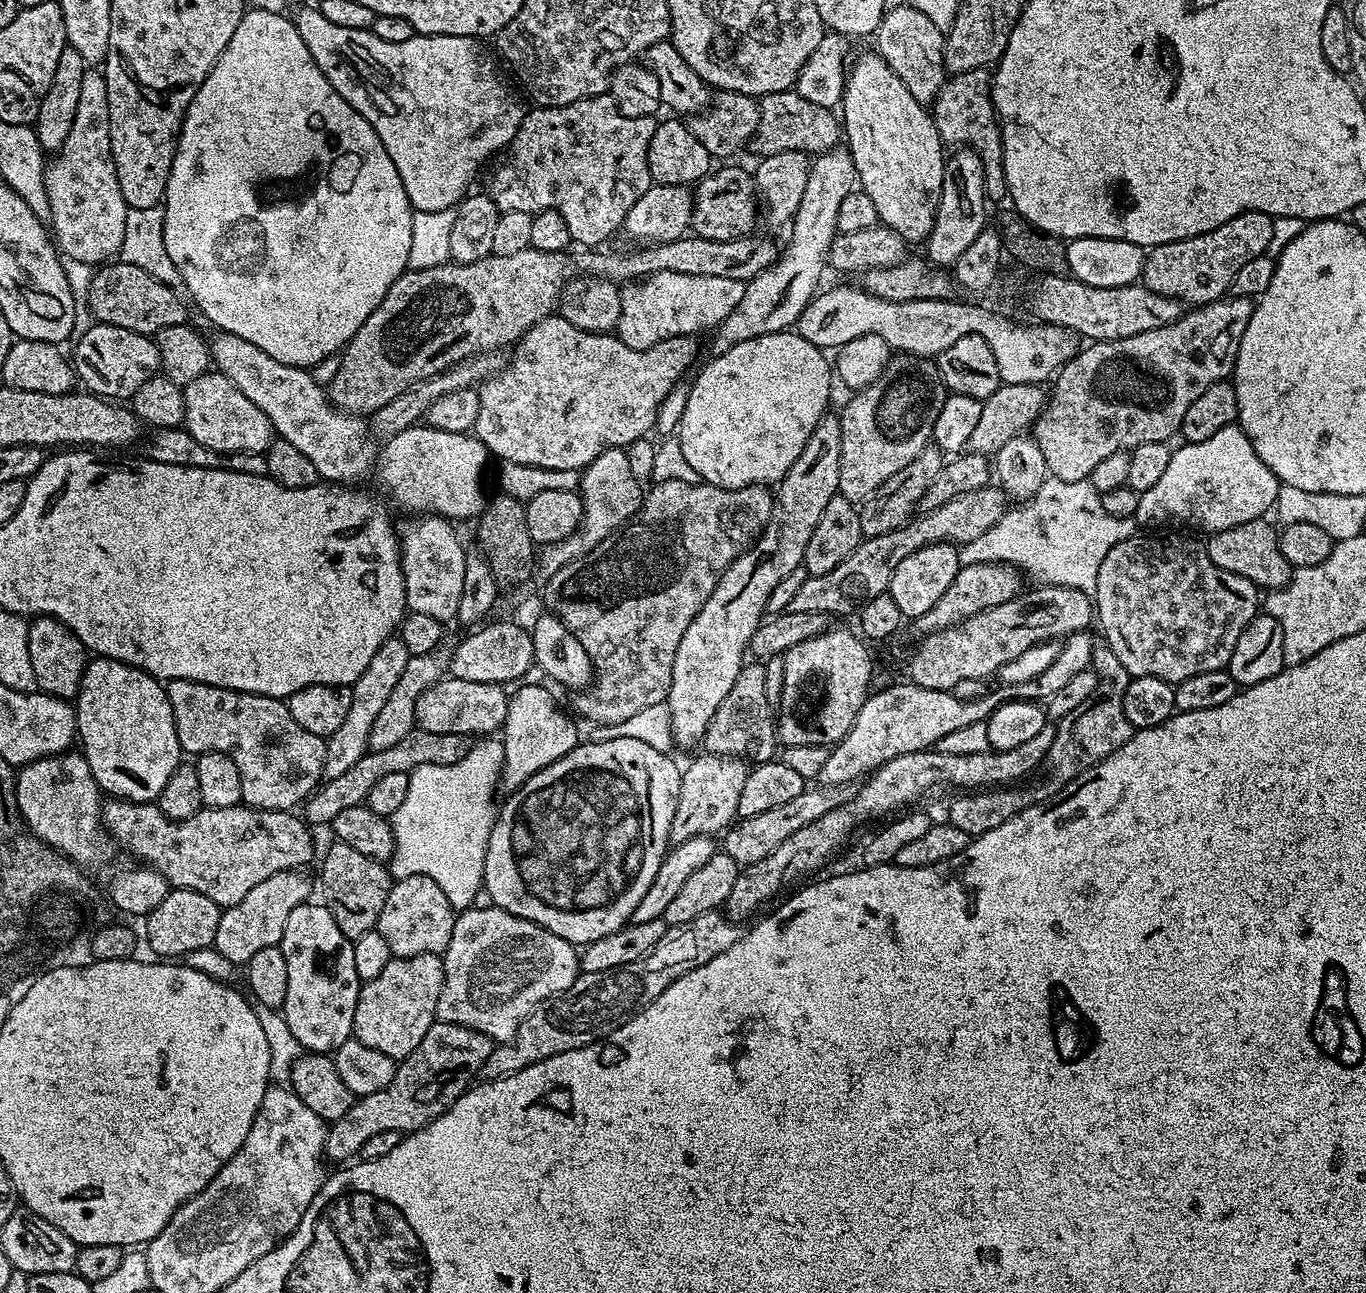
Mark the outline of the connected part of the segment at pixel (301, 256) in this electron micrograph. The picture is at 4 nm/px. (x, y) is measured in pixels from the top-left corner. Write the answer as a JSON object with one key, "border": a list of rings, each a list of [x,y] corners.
{"border":[[[249,7],[242,22],[238,22],[238,30],[234,30],[230,42],[226,42],[226,50],[222,50],[218,62],[214,62],[206,82],[202,82],[198,94],[194,94],[180,127],[180,139],[176,141],[174,162],[162,201],[164,237],[166,254],[170,254],[174,266],[178,266],[191,303],[204,311],[210,323],[217,324],[215,327],[219,331],[246,338],[246,342],[270,354],[274,362],[312,370],[322,358],[337,355],[351,342],[354,334],[358,334],[358,326],[374,314],[382,298],[386,298],[386,290],[390,290],[408,268],[414,209],[406,198],[406,186],[402,186],[402,178],[398,178],[398,169],[390,162],[386,146],[382,146],[382,138],[374,134],[374,126],[330,86],[326,74],[318,70],[318,62],[310,58],[310,50],[306,50],[306,42],[302,42],[302,34],[295,23],[285,16],[271,13],[264,7]]]}

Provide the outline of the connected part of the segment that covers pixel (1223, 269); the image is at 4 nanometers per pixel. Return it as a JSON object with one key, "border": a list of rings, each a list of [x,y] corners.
{"border":[[[1243,212],[1213,232],[1149,248],[1144,257],[1142,283],[1154,290],[1154,294],[1174,298],[1184,306],[1212,304],[1231,289],[1234,274],[1238,274],[1250,258],[1267,253],[1273,233],[1272,222],[1273,217],[1261,212]]]}

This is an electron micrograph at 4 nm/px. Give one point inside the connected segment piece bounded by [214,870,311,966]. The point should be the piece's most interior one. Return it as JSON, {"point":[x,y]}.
{"point":[257,923]}

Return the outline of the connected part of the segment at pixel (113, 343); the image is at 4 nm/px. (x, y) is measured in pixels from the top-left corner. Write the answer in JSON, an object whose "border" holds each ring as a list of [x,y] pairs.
{"border":[[[92,322],[81,334],[76,344],[74,367],[79,383],[87,391],[116,402],[131,401],[138,386],[161,371],[158,346],[152,336],[143,336],[134,330],[122,330],[122,326],[99,322]]]}

